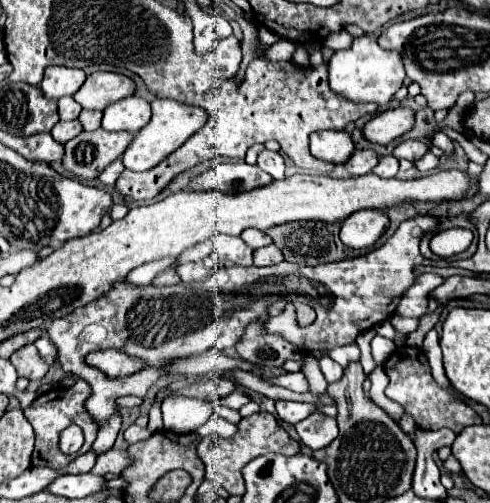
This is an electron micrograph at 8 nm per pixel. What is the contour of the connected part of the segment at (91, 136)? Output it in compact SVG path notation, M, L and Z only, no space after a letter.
M83 131L65 143L63 167L81 179L95 179L117 157L123 155L133 135L127 131Z

